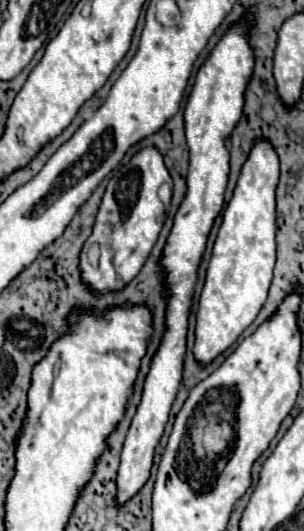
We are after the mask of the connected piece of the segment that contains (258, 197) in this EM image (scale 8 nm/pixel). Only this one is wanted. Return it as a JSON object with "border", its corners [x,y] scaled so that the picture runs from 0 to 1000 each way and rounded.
{"border":[[[845,260],[780,339],[766,373],[734,399],[734,422],[701,460],[674,539],[655,561],[635,670],[655,689],[694,685],[845,599],[905,501],[905,354],[918,294],[878,260]]]}

